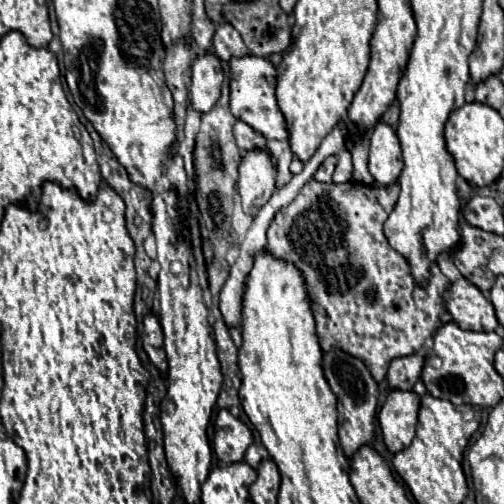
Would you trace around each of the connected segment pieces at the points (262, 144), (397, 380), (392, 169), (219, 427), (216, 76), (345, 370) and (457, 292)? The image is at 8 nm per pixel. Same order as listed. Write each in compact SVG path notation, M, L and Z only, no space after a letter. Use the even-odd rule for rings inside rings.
M241 120L235 122L233 134L235 134L237 146L245 152L249 152L249 150L267 150L267 140L259 132L255 132L249 124L245 124Z
M405 356L399 360L393 360L387 372L387 382L391 390L413 390L415 382L419 380L423 368L423 356Z
M377 122L371 132L371 148L369 148L369 172L379 184L391 184L399 178L403 170L401 160L401 144L395 136L395 130L385 124Z
M219 410L213 438L213 450L219 460L225 464L241 462L251 440L251 430L239 418L235 418L229 410Z
M203 54L191 68L191 106L199 112L209 112L219 100L223 82L223 68L219 58Z
M331 348L329 352L323 352L323 372L325 372L325 378L327 378L333 394L337 396L341 448L343 448L345 456L351 456L357 448L361 448L363 444L369 444L373 440L373 432L375 432L373 420L375 420L377 398L379 398L377 382L373 380L367 366L359 358L343 352L341 348Z
M465 278L455 280L445 292L445 308L461 330L489 332L499 328L493 304Z

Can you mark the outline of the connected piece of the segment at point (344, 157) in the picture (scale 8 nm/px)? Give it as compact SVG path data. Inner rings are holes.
M343 150L339 154L339 160L337 160L337 166L335 166L335 172L333 172L331 182L333 184L347 182L351 178L351 168L353 168L353 164L351 164L351 152L349 150Z

